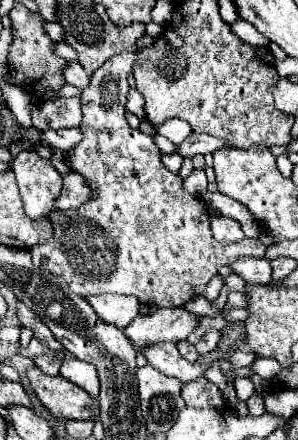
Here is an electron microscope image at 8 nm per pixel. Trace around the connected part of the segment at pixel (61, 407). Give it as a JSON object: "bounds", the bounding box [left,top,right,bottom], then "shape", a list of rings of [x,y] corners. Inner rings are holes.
{"bounds":[28,368,98,420],"shape":[[[30,368],[28,378],[40,402],[54,414],[74,420],[96,420],[98,400],[62,376],[48,376],[40,368]]]}

